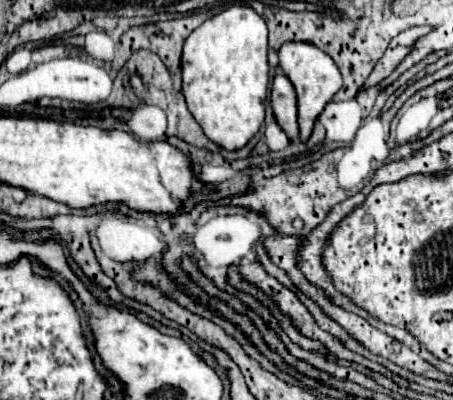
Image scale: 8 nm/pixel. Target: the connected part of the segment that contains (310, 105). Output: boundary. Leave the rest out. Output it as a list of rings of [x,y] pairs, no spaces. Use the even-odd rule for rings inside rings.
[[[288,42],[280,48],[280,68],[290,78],[298,94],[298,124],[300,124],[300,140],[306,142],[316,118],[324,110],[324,106],[332,100],[332,96],[342,88],[342,74],[334,60],[308,42]]]

